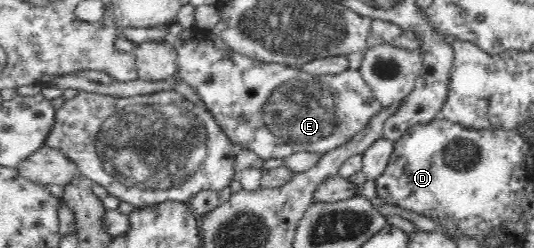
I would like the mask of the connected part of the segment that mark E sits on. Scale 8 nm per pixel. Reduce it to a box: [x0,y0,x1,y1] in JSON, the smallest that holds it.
[171,27,382,159]

